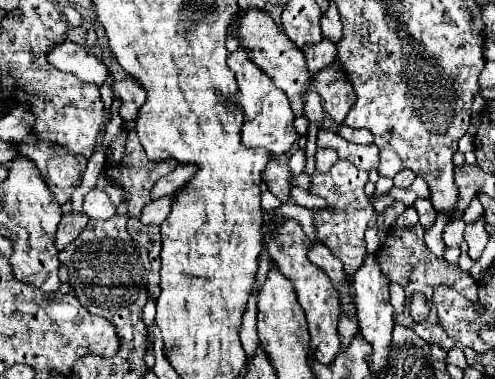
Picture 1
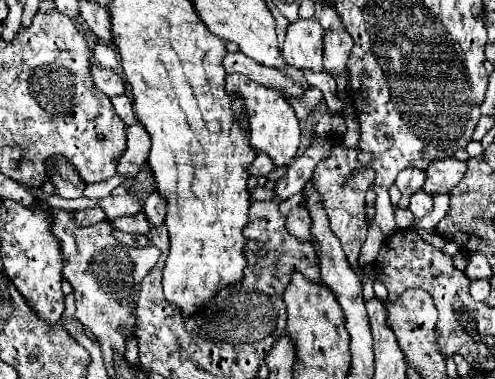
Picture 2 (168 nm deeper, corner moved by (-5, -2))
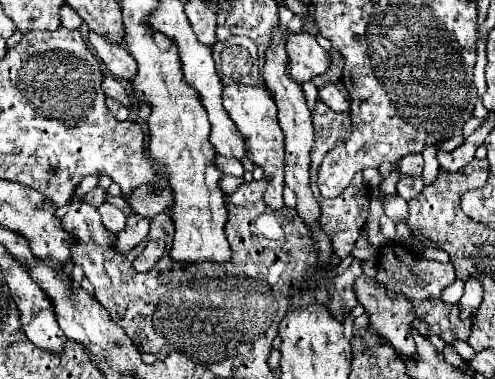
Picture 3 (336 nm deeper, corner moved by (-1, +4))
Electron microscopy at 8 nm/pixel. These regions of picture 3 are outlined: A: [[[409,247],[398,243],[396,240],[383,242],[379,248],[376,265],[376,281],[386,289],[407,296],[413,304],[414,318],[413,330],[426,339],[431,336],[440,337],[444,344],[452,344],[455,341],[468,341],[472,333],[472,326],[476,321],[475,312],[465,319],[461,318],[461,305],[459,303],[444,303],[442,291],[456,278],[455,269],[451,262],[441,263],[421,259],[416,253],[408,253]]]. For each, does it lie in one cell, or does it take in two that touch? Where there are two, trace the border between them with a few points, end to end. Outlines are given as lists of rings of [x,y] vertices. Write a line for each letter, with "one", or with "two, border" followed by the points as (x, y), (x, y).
A: one

